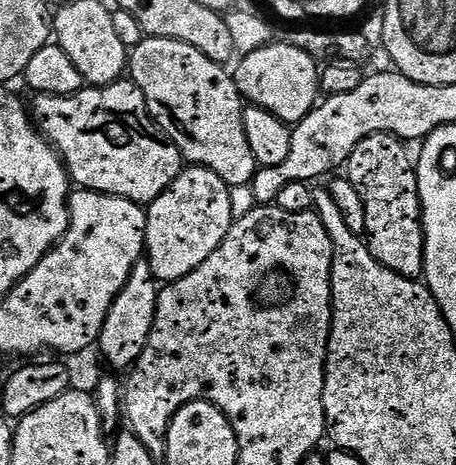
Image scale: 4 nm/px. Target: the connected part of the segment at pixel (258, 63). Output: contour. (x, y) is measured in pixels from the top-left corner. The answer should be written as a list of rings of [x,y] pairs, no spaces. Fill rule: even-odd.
[[[282,39],[241,54],[232,76],[243,102],[276,115],[276,119],[291,127],[303,121],[320,101],[319,62],[308,51],[300,51],[300,47],[292,47]]]

